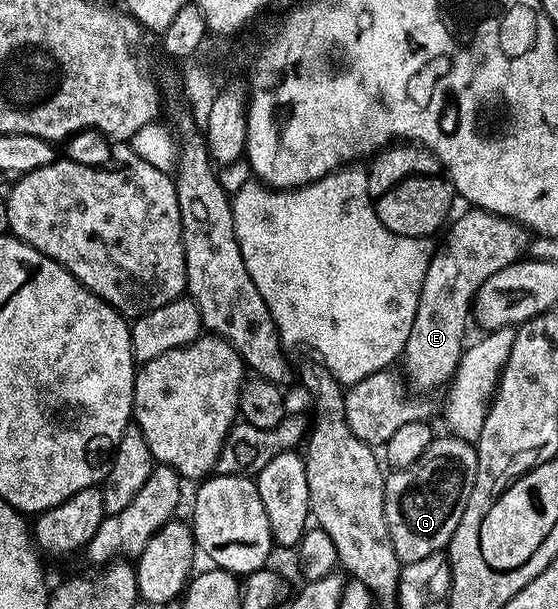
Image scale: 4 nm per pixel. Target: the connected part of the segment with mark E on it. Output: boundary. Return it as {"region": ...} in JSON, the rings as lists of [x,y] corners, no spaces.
{"region":[[[478,208],[468,211],[450,223],[447,243],[431,255],[421,284],[417,316],[413,316],[413,328],[409,328],[409,340],[405,340],[401,370],[406,381],[419,392],[446,387],[454,378],[468,341],[467,322],[469,326],[475,293],[493,272],[520,261],[529,250],[529,234],[520,222]]]}

